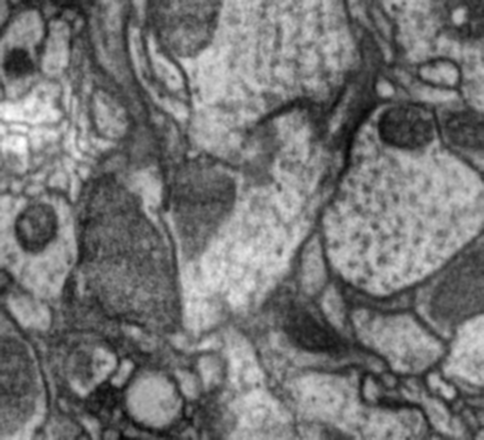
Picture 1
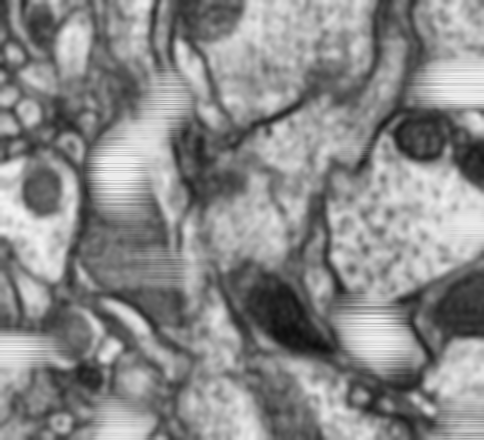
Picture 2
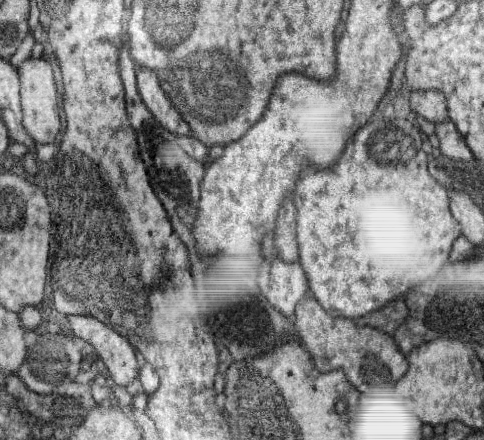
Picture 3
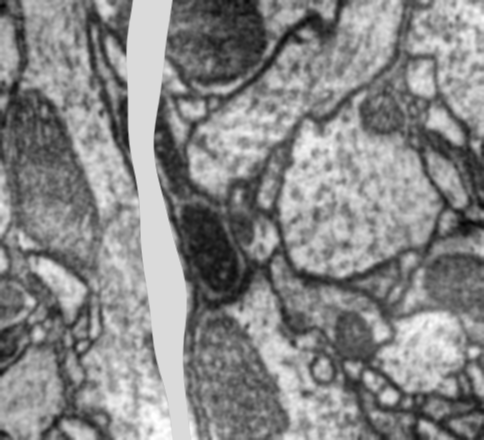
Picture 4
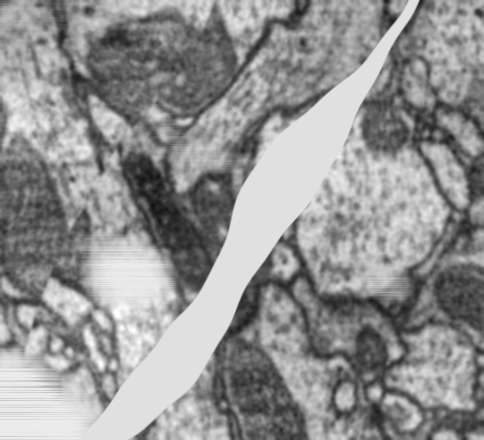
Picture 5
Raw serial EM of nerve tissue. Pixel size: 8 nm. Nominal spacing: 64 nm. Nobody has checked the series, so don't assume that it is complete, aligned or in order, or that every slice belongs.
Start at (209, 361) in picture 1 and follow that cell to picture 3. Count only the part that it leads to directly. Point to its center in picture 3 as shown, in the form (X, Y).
(151, 380)

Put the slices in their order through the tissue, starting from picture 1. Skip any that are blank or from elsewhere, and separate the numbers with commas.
1, 2, 3, 4, 5

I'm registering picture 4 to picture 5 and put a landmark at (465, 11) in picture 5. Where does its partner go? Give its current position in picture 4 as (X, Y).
(478, 10)

